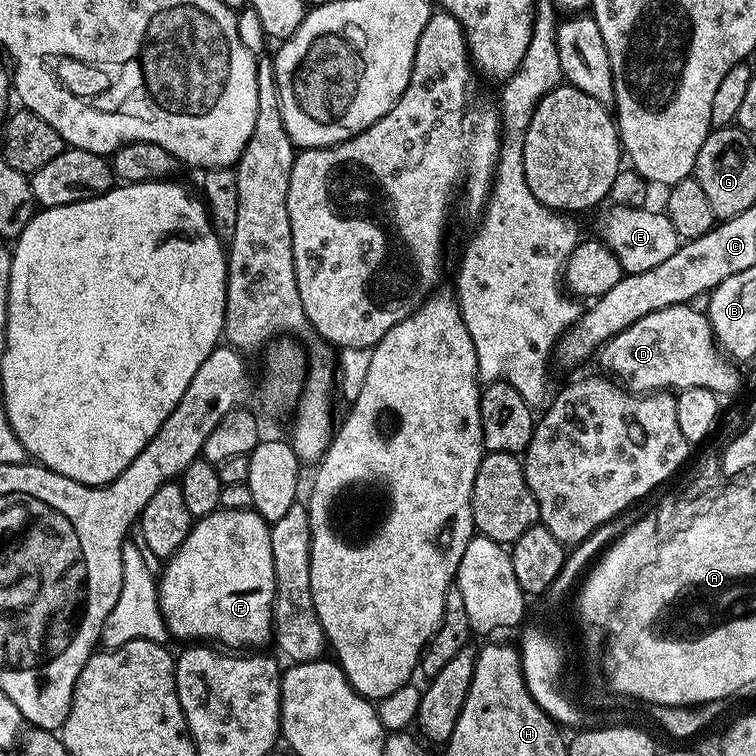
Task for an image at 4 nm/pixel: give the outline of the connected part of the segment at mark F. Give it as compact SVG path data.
M220 508L193 523L190 534L186 534L186 542L168 557L163 565L164 573L161 571L158 576L157 600L169 637L188 640L184 642L211 642L228 650L256 650L259 644L273 639L272 603L276 583L270 550L271 533L269 521L263 520L252 508Z

